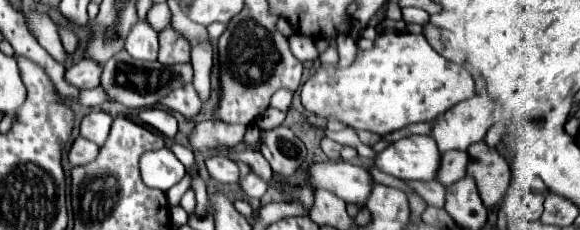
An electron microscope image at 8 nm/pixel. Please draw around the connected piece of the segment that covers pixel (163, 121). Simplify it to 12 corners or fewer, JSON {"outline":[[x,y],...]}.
{"outline":[[140,109],[140,121],[172,138],[178,130],[172,113]]}

